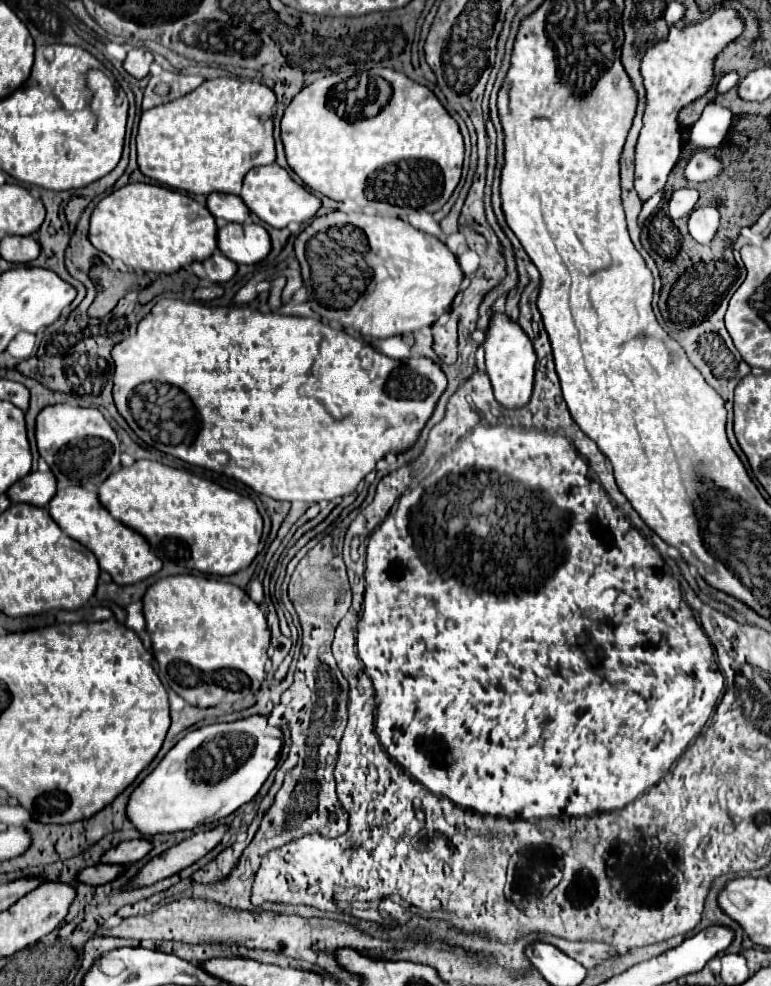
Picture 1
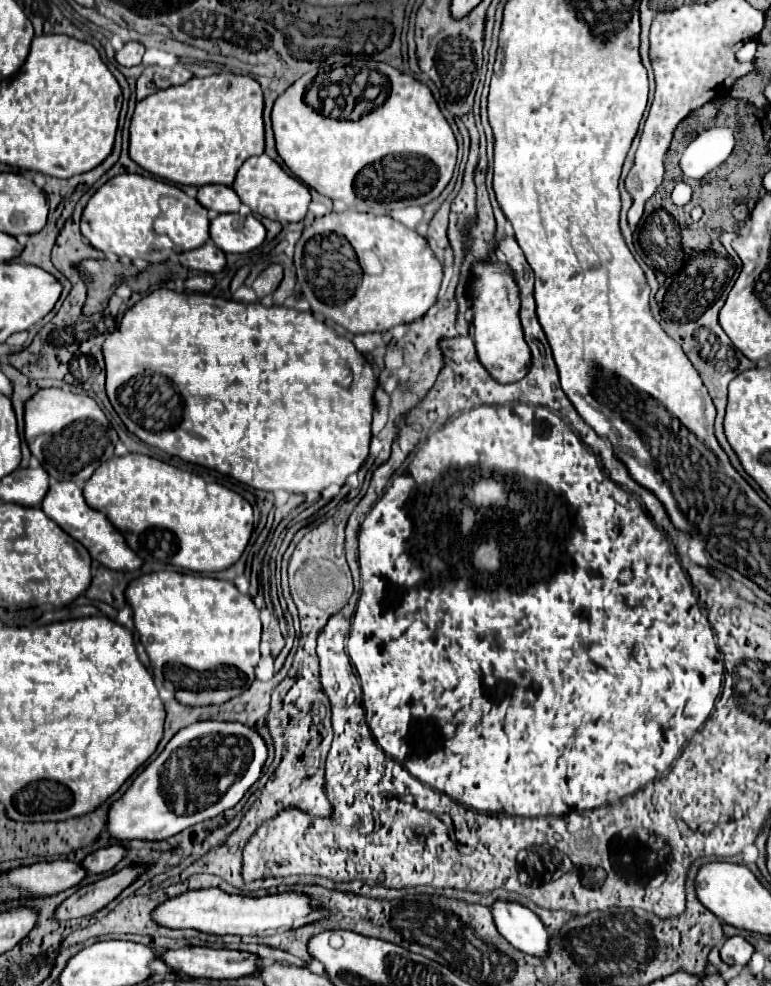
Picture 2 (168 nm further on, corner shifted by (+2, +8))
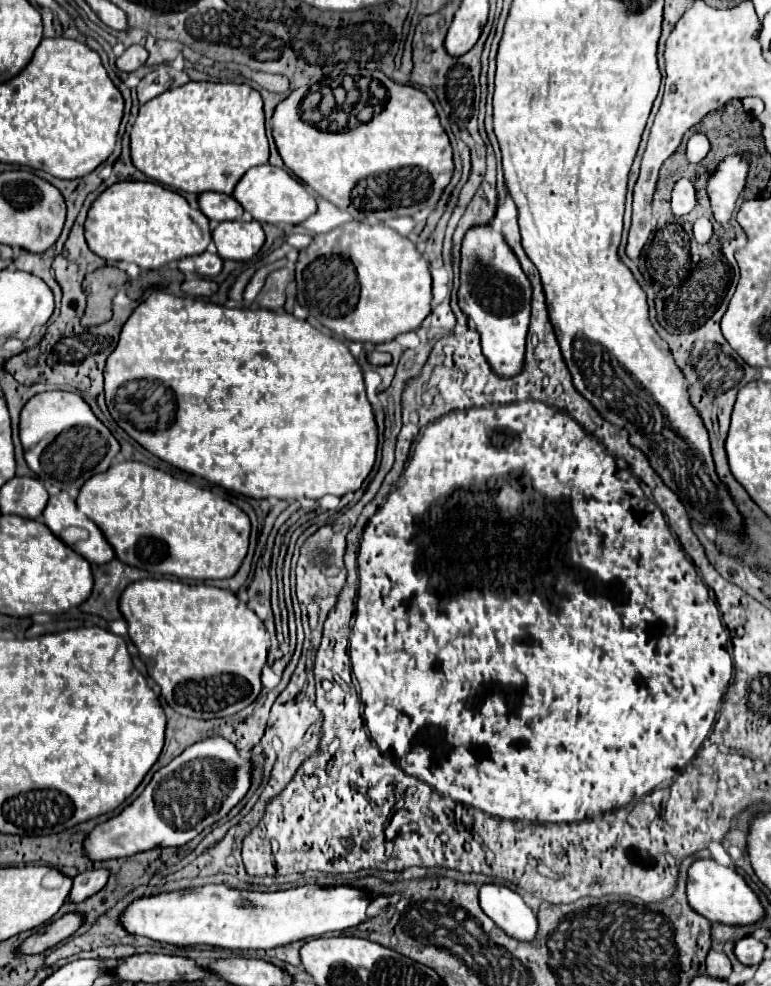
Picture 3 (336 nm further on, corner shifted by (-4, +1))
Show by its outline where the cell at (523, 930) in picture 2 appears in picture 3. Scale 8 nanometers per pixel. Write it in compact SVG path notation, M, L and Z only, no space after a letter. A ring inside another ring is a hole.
M483 884L479 888L479 904L483 912L503 928L511 938L533 940L537 934L535 912L523 898L503 884Z

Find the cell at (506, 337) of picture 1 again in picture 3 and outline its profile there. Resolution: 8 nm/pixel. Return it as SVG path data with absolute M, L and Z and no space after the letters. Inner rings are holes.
M491 224L473 226L461 242L459 264L459 306L475 322L481 334L481 348L491 368L505 378L521 372L525 358L525 336L531 316L531 282L519 266L519 260L503 242L503 234Z

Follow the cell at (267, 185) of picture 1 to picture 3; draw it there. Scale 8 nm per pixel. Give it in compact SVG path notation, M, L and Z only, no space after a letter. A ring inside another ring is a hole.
M271 164L255 166L251 168L235 186L233 198L253 216L257 222L267 222L267 224L301 224L305 222L311 214L317 212L317 202L311 192L307 192L293 176L289 176L285 170L275 168Z

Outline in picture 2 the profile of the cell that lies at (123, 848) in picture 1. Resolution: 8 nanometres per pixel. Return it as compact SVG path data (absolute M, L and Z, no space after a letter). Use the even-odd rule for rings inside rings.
M109 845L109 847L101 847L93 853L89 853L83 859L83 867L89 873L107 873L111 871L123 857L125 857L125 847L123 845Z

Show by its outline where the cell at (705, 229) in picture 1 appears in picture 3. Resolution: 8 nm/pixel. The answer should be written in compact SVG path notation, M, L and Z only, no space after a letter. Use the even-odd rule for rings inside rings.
M699 218L693 224L693 236L697 242L707 242L711 238L711 222L707 218Z

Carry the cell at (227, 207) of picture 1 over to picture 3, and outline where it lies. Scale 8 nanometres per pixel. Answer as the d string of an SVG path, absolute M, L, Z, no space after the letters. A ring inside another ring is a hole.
M203 192L203 194L199 194L199 208L209 220L219 220L219 222L239 220L243 216L243 208L229 194Z

